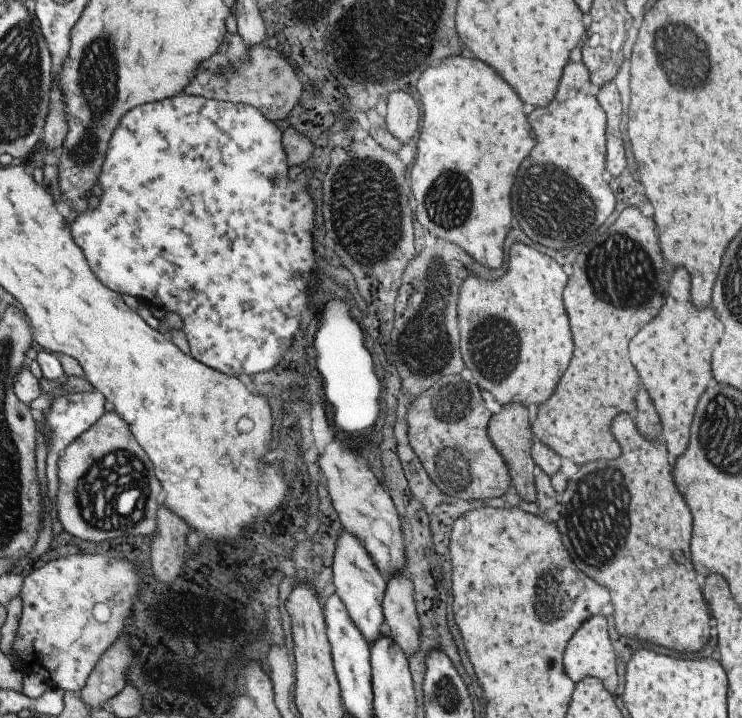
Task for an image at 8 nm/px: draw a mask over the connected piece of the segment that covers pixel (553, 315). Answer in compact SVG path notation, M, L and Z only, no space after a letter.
M517 242L509 248L507 270L501 278L485 282L477 276L469 276L461 282L457 298L457 326L463 364L471 370L477 386L491 393L501 406L508 403L542 404L567 368L573 350L568 317L562 304L562 291L567 280L553 258Z

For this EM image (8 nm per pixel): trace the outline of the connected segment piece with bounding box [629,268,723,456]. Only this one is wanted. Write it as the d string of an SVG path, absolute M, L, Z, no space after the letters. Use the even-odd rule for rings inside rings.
M675 268L673 274L671 274L671 278L669 278L667 296L665 296L665 302L663 302L661 310L657 312L657 316L653 320L649 320L631 338L629 360L631 360L633 368L637 370L643 388L647 388L649 396L651 396L657 412L659 412L661 441L671 456L679 456L685 450L687 428L689 428L689 422L691 422L691 416L693 416L693 410L695 410L697 396L703 392L703 388L707 384L707 378L711 374L711 370L709 370L711 348L721 338L721 334L723 334L723 324L715 318L715 312L709 306L699 310L699 308L695 308L689 302L689 276L687 276L685 268Z

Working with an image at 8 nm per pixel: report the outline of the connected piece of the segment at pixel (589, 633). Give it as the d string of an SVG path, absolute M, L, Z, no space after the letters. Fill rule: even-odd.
M594 615L585 620L576 632L572 633L562 655L562 668L565 675L575 684L583 678L594 677L612 695L617 688L616 653L609 642L607 624L603 616Z

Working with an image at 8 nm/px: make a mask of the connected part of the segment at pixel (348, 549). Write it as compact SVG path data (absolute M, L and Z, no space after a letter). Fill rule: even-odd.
M344 531L339 534L331 567L334 594L346 609L351 623L370 646L383 634L382 599L386 590L386 580L375 569L373 560L360 543L350 533Z

